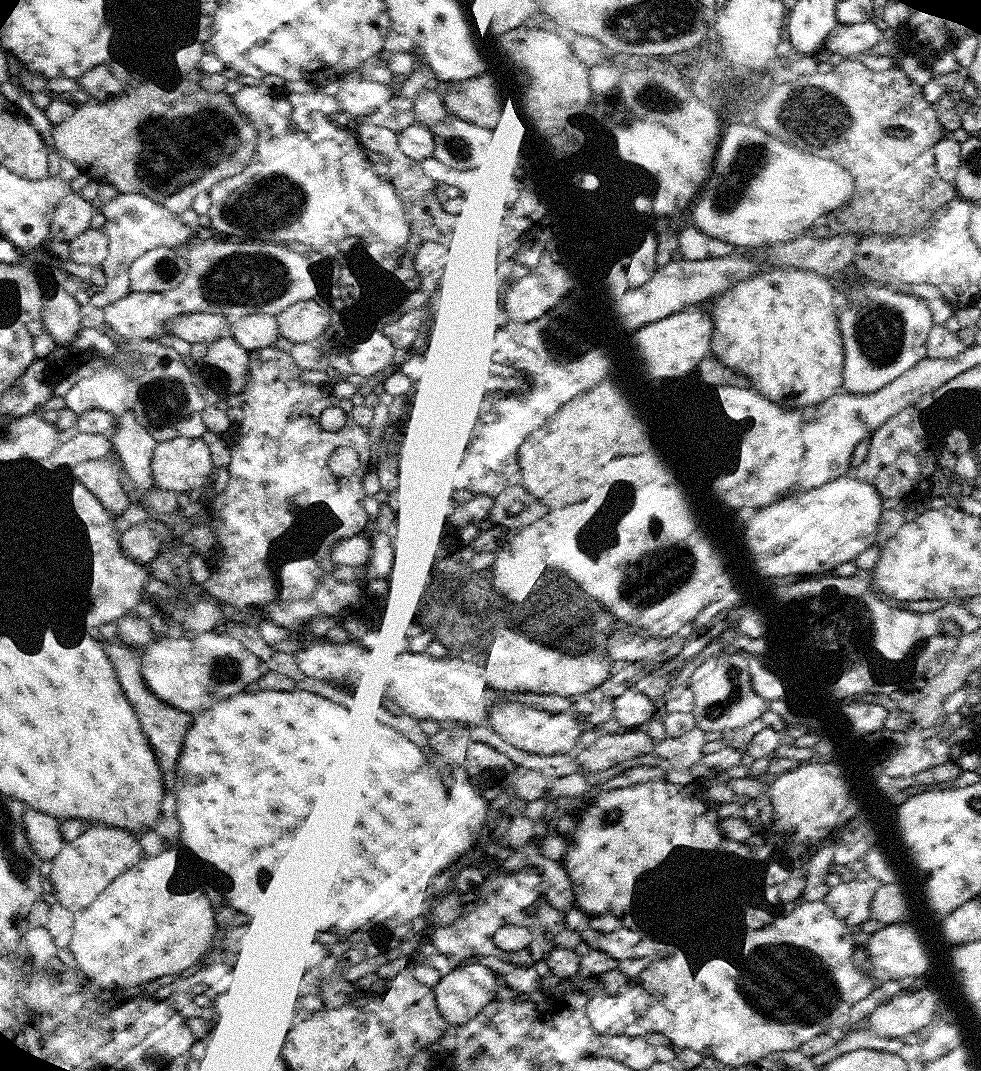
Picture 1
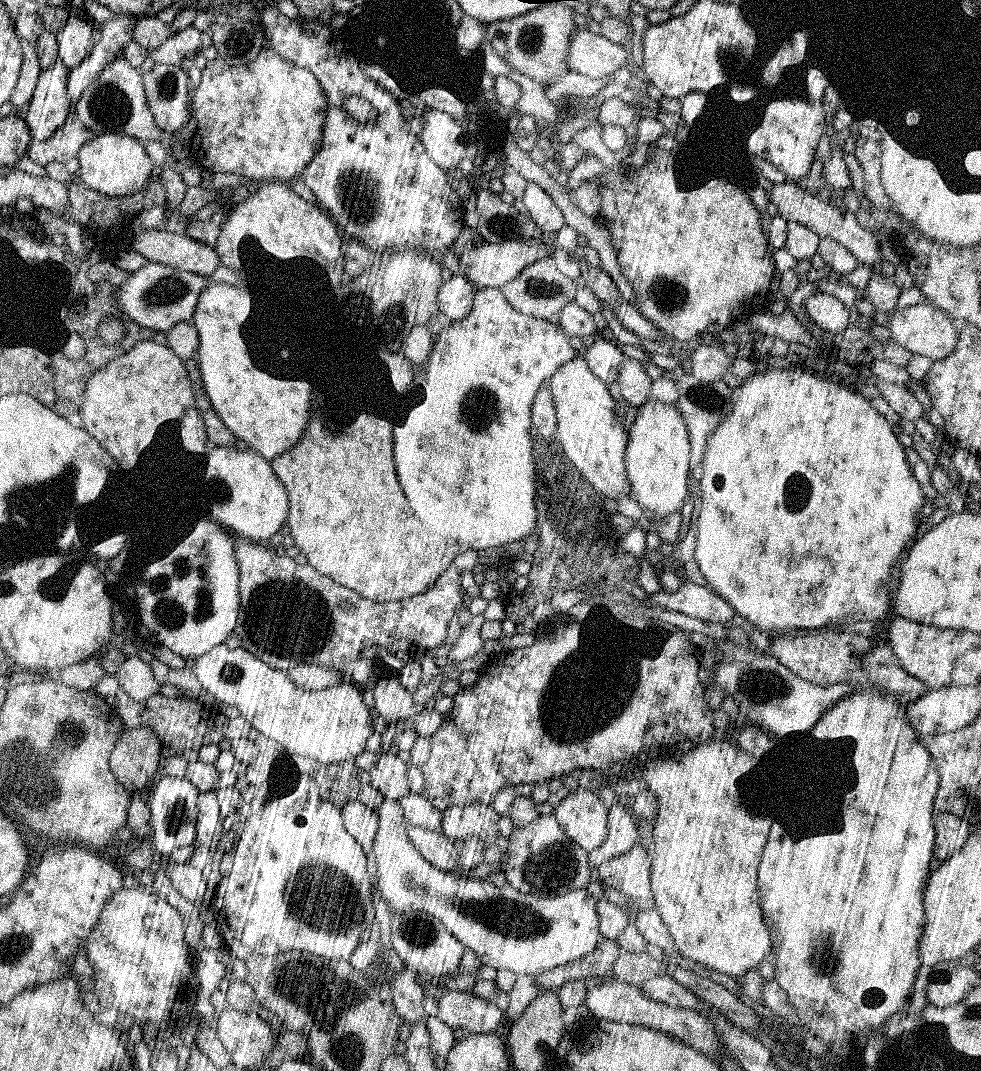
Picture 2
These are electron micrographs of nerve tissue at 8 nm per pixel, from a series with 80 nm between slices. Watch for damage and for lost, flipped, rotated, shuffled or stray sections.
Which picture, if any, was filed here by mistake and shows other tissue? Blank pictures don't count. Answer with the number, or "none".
none

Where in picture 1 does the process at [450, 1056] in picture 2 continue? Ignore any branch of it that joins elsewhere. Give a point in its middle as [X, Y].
[22, 208]

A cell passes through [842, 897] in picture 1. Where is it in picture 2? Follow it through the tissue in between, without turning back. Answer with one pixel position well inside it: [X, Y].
[590, 55]

